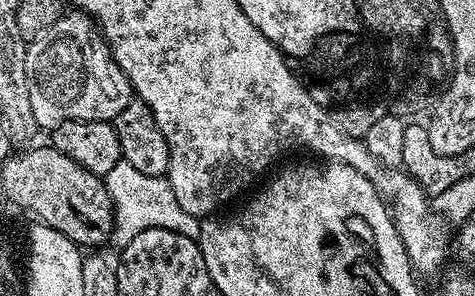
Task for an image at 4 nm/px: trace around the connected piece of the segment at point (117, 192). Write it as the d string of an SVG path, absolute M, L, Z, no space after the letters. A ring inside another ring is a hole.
M120 161L109 169L105 176L107 192L111 198L111 208L115 210L115 225L110 242L116 243L116 248L123 248L137 233L145 229L169 229L173 233L181 233L185 237L198 240L200 220L194 215L185 213L173 193L170 183L163 177L149 177L133 165Z

